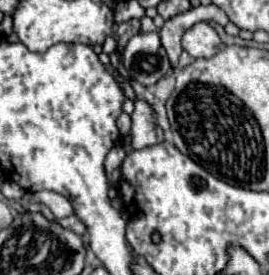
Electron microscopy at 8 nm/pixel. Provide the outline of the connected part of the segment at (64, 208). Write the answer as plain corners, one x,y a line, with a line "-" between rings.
54,191
24,193
22,203
26,203
26,201
40,201
40,203
44,203
44,205
52,211
52,215
54,215
56,219
64,219
64,217
74,215
74,209
72,209
70,201
68,201
66,197
62,197
62,195
58,195
58,193
54,193

